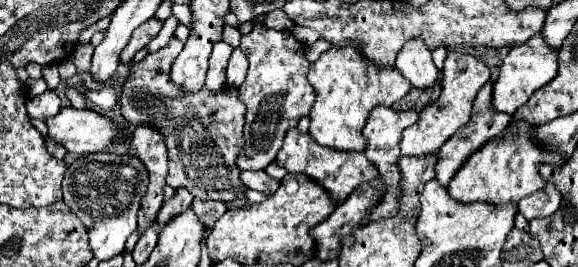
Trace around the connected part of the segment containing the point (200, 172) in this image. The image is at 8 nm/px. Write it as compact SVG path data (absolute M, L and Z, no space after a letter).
M174 36L168 46L162 50L148 54L142 62L134 62L130 66L130 74L122 86L120 94L120 112L124 120L132 126L152 126L156 128L166 142L168 148L168 160L170 170L166 176L166 184L172 188L186 188L192 196L202 200L220 200L220 202L232 202L236 198L236 192L244 190L244 184L240 182L240 170L236 168L234 160L244 150L244 110L246 106L238 98L238 88L224 86L218 92L208 92L206 88L190 94L184 92L180 86L176 86L170 80L170 68L176 56L182 52L182 42Z

